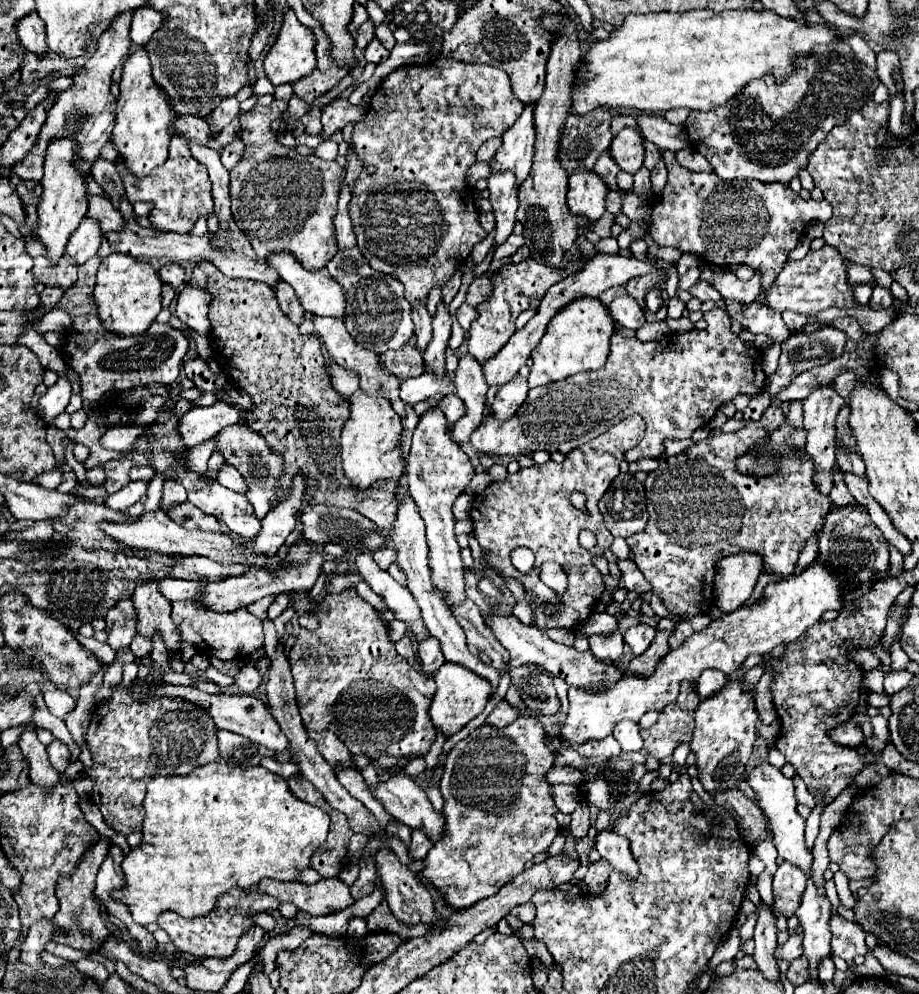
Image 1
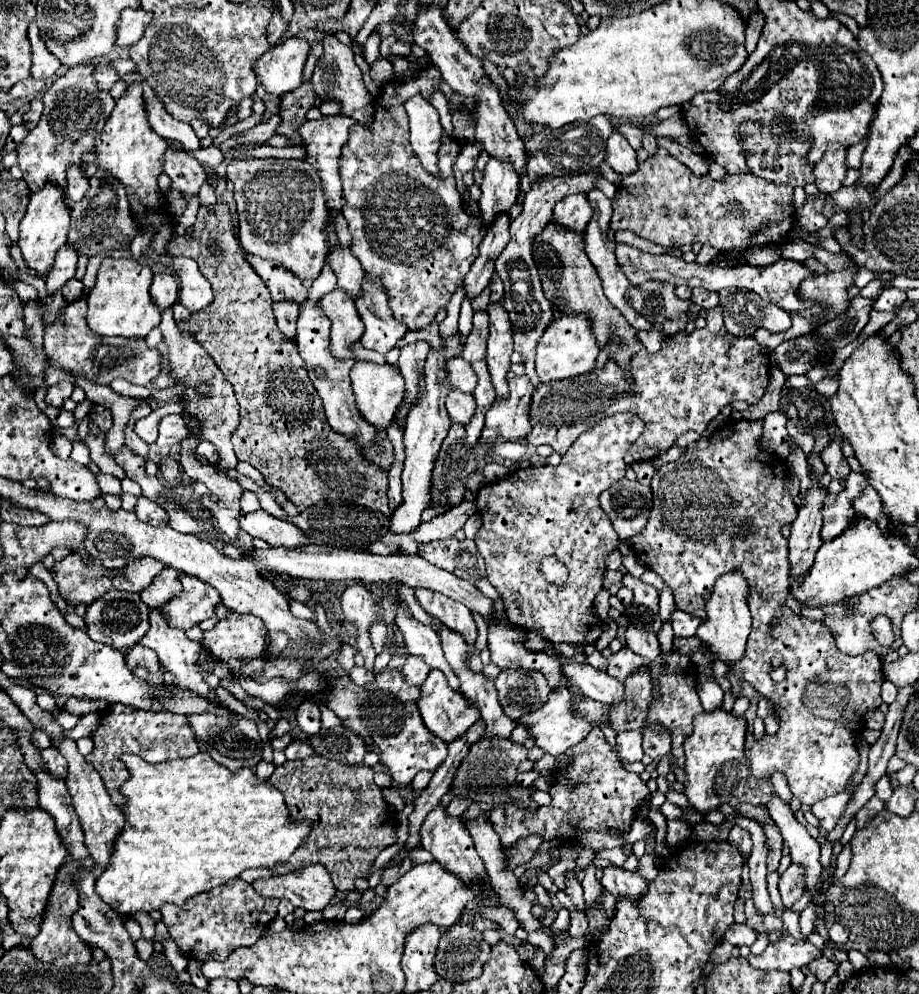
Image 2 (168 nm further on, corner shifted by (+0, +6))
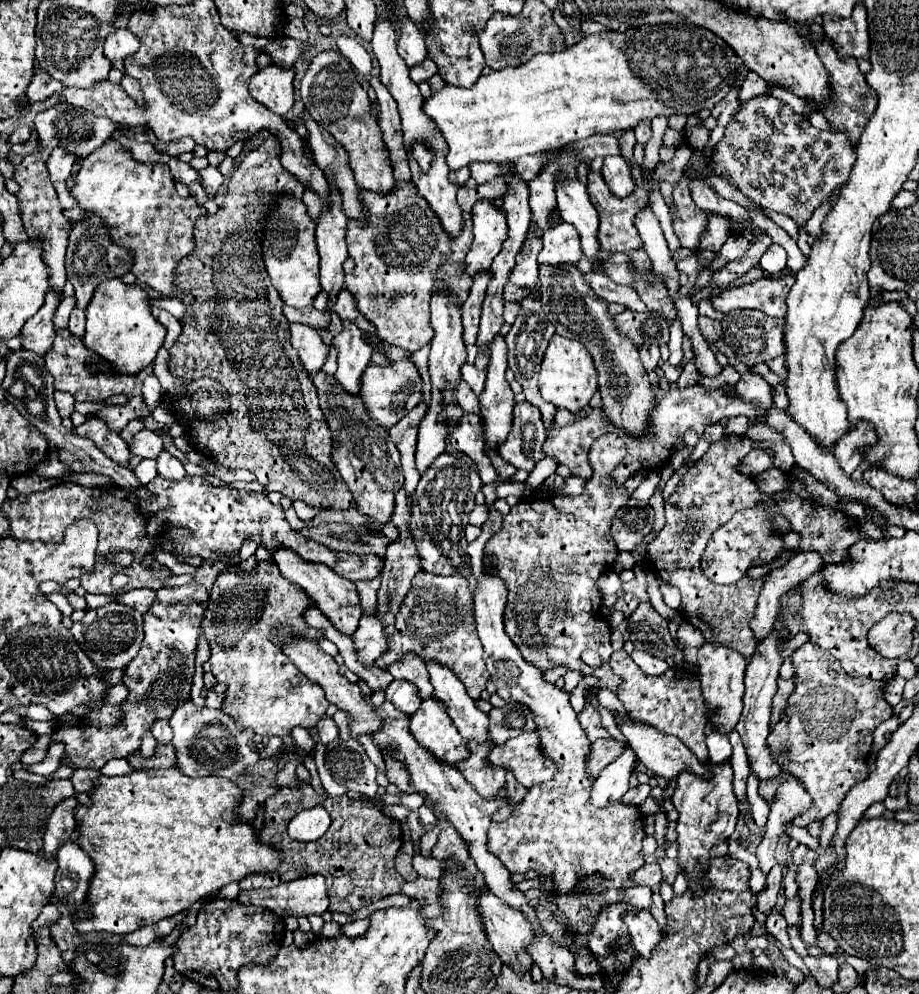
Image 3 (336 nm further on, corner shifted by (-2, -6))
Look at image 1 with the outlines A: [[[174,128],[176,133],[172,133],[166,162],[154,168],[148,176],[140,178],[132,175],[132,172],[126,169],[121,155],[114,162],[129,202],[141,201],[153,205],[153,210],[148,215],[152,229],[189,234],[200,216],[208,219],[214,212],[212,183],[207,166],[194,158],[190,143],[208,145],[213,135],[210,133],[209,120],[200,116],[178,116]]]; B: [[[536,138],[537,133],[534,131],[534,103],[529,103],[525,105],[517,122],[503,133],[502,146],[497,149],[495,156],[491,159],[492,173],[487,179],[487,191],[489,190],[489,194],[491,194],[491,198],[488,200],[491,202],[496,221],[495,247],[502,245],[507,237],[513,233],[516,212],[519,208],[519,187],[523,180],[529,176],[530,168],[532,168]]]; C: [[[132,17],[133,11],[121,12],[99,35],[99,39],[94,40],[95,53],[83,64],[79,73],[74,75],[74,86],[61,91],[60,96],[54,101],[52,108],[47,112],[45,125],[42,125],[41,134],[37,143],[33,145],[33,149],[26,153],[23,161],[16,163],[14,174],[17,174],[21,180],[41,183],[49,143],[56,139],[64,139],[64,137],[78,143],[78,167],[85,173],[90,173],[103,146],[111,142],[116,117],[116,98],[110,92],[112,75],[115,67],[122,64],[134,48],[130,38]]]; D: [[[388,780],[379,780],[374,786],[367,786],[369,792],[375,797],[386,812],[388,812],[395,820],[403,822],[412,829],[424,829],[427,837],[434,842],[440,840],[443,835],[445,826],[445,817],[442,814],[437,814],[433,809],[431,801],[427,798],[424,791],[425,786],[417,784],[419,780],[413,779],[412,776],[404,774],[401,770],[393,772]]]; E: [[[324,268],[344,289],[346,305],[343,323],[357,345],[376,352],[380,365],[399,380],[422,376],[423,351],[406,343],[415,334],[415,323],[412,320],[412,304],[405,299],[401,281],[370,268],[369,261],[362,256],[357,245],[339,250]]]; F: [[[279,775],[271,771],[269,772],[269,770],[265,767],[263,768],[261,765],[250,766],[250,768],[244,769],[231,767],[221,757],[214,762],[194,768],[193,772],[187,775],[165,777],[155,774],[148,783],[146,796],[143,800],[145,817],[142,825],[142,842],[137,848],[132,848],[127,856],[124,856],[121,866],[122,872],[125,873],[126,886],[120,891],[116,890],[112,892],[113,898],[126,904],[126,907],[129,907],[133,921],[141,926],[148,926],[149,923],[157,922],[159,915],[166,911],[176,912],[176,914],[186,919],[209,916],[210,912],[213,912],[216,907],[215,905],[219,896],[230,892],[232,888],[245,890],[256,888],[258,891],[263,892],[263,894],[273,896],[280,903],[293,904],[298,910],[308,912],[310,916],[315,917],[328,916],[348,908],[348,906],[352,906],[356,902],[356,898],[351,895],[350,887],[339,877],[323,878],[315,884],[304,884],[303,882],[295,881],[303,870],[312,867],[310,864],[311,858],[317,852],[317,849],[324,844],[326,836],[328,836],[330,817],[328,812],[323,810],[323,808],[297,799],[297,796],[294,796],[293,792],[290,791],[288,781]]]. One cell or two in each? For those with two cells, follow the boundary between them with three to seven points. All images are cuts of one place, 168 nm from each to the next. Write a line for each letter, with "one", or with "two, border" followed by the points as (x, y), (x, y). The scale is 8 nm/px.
A: one
B: two, border (492, 172), (510, 170), (516, 176), (516, 182), (519, 185)
C: one
D: one
E: two, border (405, 342), (395, 349), (390, 348), (378, 355)
F: two, border (294, 881), (264, 878), (254, 887)

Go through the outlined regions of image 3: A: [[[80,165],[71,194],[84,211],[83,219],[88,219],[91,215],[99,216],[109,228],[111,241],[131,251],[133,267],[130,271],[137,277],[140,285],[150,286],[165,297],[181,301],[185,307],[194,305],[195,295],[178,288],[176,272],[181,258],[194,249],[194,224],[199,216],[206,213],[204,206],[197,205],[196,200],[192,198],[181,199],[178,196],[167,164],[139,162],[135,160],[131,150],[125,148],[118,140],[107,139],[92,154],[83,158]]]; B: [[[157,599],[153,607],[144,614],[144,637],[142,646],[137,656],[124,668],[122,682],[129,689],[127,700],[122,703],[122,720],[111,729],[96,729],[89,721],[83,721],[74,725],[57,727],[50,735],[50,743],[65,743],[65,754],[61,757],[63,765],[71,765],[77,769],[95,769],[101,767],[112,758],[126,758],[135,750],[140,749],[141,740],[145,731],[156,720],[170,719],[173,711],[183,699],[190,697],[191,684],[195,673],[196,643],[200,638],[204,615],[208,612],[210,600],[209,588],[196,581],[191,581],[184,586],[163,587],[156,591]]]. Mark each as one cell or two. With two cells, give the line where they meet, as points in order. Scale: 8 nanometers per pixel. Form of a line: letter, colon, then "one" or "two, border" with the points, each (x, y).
A: one
B: one

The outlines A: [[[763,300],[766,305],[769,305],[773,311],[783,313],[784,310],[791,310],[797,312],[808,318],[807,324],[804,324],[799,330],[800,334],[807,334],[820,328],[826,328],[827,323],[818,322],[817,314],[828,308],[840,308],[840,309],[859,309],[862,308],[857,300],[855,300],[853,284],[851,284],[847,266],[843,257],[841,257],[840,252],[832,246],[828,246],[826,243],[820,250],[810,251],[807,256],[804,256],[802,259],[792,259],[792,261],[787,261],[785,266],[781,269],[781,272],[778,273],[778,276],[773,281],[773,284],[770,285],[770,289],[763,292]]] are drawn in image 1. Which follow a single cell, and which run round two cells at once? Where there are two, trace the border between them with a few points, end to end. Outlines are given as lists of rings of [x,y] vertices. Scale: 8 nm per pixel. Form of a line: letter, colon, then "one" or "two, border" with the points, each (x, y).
A: one

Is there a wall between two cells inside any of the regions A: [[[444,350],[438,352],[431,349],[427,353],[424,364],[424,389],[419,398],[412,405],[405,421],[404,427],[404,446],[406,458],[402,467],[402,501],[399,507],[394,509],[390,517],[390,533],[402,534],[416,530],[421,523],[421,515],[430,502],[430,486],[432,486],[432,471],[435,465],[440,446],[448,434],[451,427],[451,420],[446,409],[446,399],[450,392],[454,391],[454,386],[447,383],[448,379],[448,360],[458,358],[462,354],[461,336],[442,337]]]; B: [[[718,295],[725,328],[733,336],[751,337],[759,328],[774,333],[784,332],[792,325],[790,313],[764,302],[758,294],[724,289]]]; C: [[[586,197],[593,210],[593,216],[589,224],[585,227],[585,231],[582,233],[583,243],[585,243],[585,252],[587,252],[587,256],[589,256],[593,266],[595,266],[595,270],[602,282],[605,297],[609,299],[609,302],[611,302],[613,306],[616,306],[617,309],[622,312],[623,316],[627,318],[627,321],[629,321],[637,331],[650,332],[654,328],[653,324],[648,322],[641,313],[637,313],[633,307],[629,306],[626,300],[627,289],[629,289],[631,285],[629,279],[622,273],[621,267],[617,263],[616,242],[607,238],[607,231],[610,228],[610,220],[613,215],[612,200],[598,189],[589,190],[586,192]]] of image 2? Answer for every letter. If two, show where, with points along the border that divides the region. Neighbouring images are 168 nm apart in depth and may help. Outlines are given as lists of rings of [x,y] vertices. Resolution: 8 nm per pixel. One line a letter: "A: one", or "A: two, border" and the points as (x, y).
A: one
B: one
C: one

